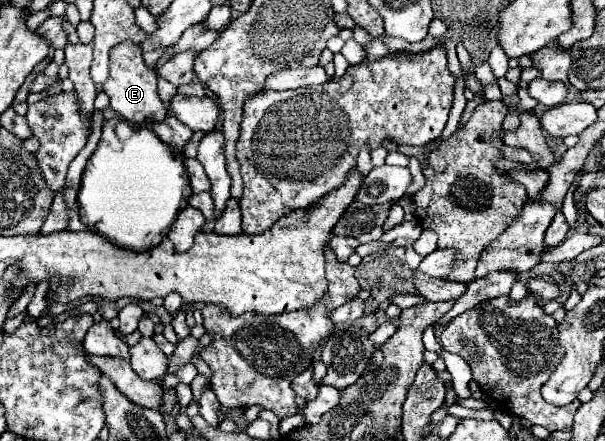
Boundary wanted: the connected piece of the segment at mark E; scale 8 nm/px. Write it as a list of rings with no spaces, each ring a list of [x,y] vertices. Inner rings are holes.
[[[123,41],[115,45],[109,53],[109,77],[103,83],[103,91],[111,99],[111,107],[117,115],[127,119],[129,123],[145,123],[145,121],[163,121],[167,117],[167,109],[157,95],[157,73],[143,63],[143,51],[133,41]]]

